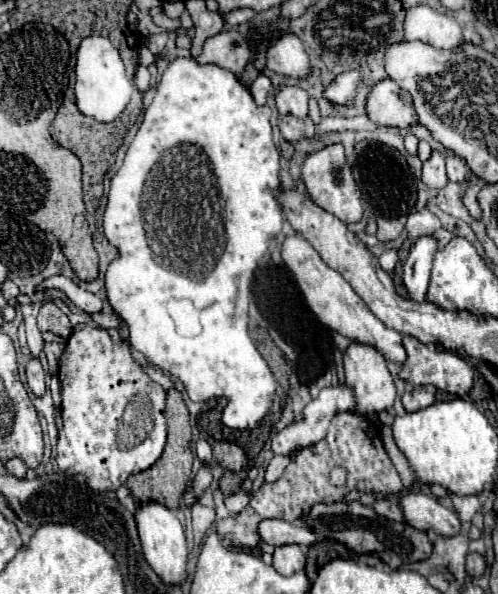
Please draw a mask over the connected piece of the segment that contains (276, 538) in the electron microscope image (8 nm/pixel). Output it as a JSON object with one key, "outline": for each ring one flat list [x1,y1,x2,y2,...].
{"outline":[[264,519,258,523,258,535,268,545,312,545,316,541,314,533,308,527,294,527,286,521,278,519]]}

